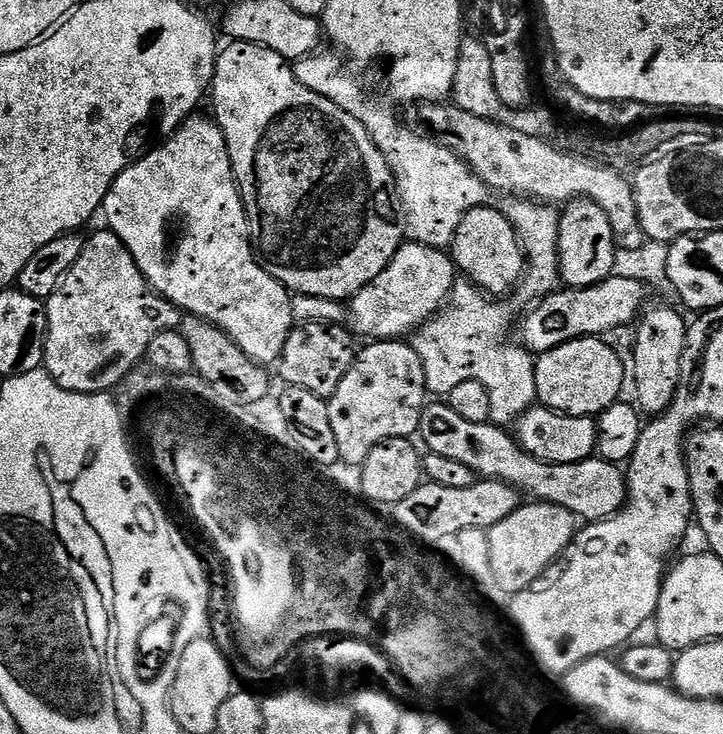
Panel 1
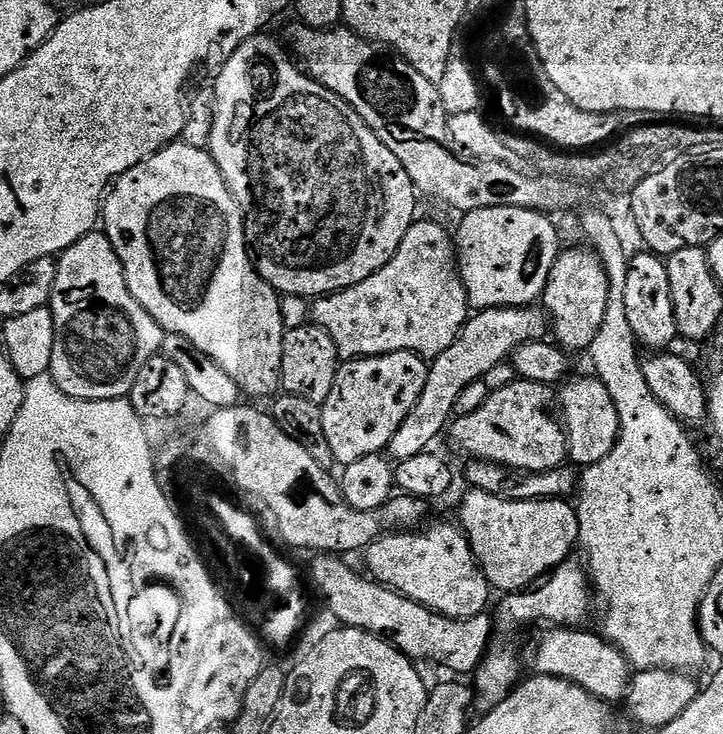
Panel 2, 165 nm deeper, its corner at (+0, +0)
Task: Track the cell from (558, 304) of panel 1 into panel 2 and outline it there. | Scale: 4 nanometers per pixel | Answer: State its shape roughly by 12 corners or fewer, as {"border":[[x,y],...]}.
{"border":[[540,306],[469,315],[431,361],[426,390],[387,455],[429,451],[467,384],[543,341]]}

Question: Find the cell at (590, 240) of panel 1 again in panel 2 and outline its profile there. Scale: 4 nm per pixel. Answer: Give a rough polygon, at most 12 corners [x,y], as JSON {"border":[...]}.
{"border":[[591,247],[561,251],[542,307],[555,343],[588,350],[606,313]]}

